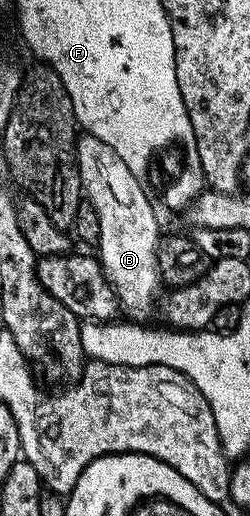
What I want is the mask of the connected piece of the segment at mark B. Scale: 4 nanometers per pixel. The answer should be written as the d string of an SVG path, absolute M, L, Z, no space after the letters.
M90 135L76 140L75 162L79 168L82 196L93 205L100 220L97 256L103 273L115 291L120 310L128 318L147 319L157 309L155 296L161 290L157 267L157 243L161 230L155 209L143 190L144 182L121 163L121 155L117 155L109 143L101 143L101 139Z

